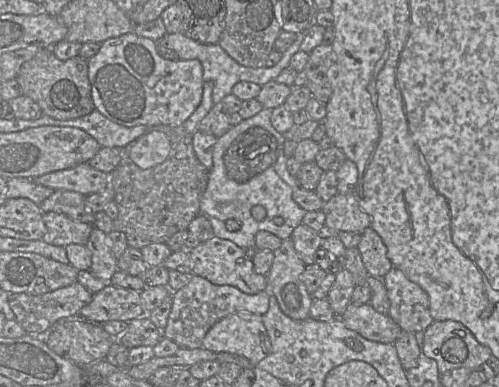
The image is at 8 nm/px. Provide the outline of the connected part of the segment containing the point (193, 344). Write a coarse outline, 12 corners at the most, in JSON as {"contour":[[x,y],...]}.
{"contour":[[190,275],[172,291],[162,335],[201,348],[208,330],[236,312],[263,315],[270,292],[246,294]]}

